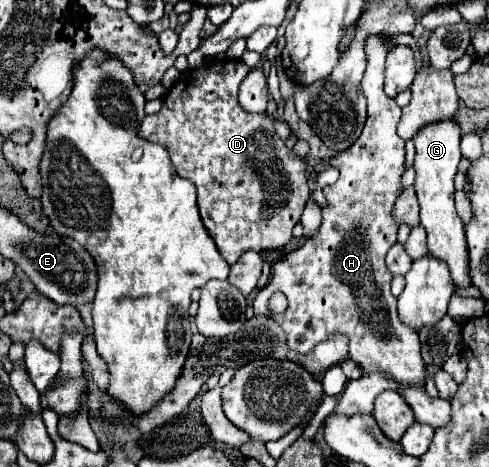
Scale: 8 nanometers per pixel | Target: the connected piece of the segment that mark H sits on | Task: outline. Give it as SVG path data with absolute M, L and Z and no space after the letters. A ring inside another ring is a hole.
M370 36L366 42L368 68L362 78L362 90L368 100L368 120L360 138L338 156L330 158L326 164L338 168L340 178L324 186L326 206L322 206L322 224L318 232L304 240L304 244L272 266L270 282L258 292L254 300L256 314L272 316L286 332L288 348L294 348L302 354L310 352L318 342L326 340L330 334L344 334L350 340L350 358L360 366L362 374L388 372L398 382L424 384L424 360L420 356L418 332L402 324L396 310L396 298L390 292L392 274L386 268L386 252L396 244L398 222L392 218L394 204L402 192L402 174L404 174L404 140L396 134L400 122L400 106L384 94L384 60L388 52L388 40L380 36ZM274 292L282 292L288 300L284 314L274 314L268 306Z

